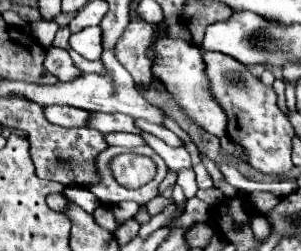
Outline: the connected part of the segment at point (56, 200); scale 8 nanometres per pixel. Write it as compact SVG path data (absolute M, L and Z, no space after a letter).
M51 194L47 196L47 206L51 206L55 212L67 212L69 200L63 194Z

